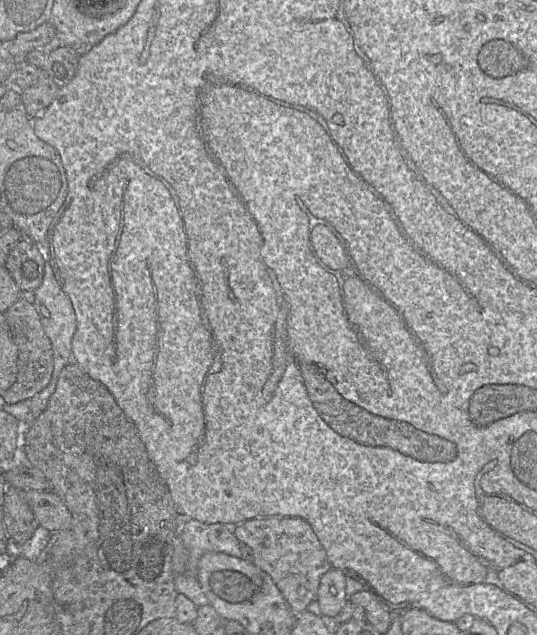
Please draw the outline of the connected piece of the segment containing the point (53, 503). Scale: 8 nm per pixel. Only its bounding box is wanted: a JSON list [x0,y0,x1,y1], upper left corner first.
[25,491,72,532]

